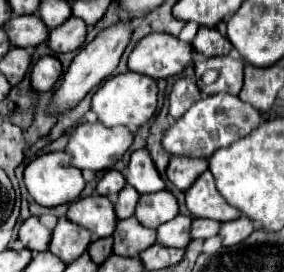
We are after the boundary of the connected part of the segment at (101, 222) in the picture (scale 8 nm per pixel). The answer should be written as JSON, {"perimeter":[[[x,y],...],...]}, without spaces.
{"perimeter":[[[92,194],[70,204],[66,218],[92,232],[94,238],[106,238],[116,228],[114,206],[106,196]]]}

